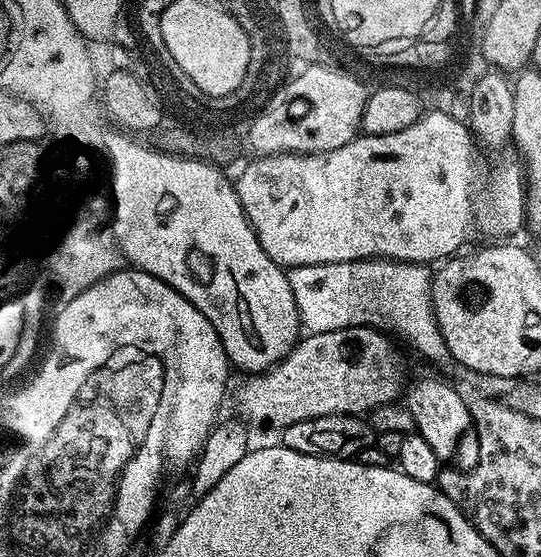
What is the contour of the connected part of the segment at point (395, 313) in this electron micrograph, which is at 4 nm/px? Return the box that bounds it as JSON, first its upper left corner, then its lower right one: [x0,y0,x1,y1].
[288,258,454,367]

